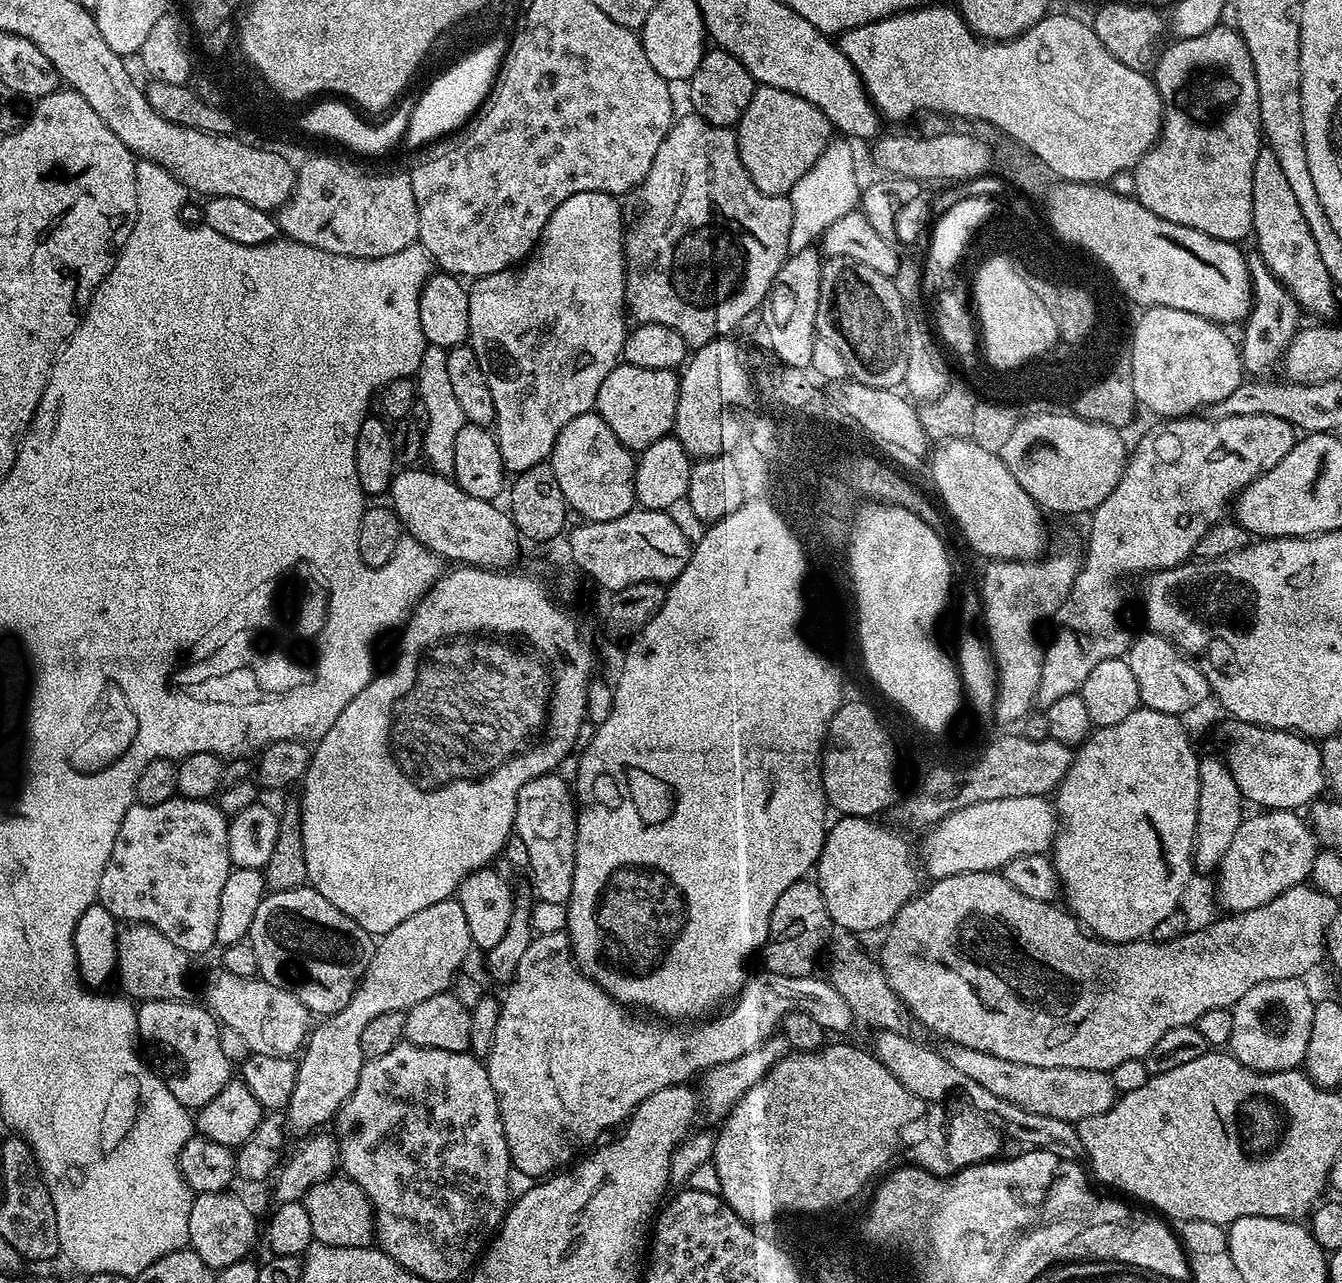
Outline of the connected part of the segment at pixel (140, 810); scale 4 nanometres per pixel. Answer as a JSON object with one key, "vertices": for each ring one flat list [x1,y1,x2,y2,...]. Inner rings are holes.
{"vertices":[[173,798,166,802,158,802,158,806,146,806,133,802,126,810,126,818,122,818,118,826,118,834,114,838,114,850,110,850,110,858,102,870,102,882,98,882,98,894,96,895,98,903,105,907,117,922,154,926,159,932,166,934,166,938,170,938,174,946,178,946,189,954,204,952,208,947,213,947,216,944,216,931,218,930,218,910,220,909,218,901,222,898,222,886,226,886,226,878,233,870,228,845,228,822,229,817,225,816,212,800]]}

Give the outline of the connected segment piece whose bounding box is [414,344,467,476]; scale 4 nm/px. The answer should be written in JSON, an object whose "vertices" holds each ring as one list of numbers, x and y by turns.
{"vertices":[[433,344,425,345,422,362,419,363,419,370,416,371,414,378,417,397,426,408,427,414,427,422,423,427,423,457,433,471,440,475,450,476,454,468,455,439,458,438,458,433,462,430,462,426,467,423,467,420,462,411,462,406,459,405,454,390,451,388,450,377,447,373,447,357,447,349]]}

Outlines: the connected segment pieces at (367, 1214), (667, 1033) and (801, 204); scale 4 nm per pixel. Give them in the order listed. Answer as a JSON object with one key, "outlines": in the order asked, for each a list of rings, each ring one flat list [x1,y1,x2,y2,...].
{"outlines":[[[329,1178,310,1186,305,1193,302,1202,306,1206,306,1214,310,1214,310,1226,314,1229,313,1241,326,1246,346,1246,347,1248,367,1248,373,1243,376,1235,376,1213,373,1209,370,1198,353,1180,347,1178]],[[567,931,533,935,530,946,526,946,522,958,518,961,518,970,514,974,511,984,507,985,505,992,508,993,502,996,498,1030,494,1030,494,1042,490,1046,486,1057,490,1086,494,1086,496,1097,498,1098,500,1121,504,1127,504,1137,508,1143,508,1153,512,1159,512,1168,522,1170,522,1174,544,1178,549,1174,555,1173,557,1170,563,1169,565,1166,571,1165,581,1153,591,1149,601,1139,599,1136,607,1128,612,1128,615,1124,617,1126,623,1125,631,1117,634,1109,643,1100,650,1098,650,1094,658,1094,658,1090,662,1090,663,1088,691,1081,690,1078,696,1071,695,1076,697,1073,703,1074,708,1068,718,1066,720,1063,731,1062,744,1054,750,1053,755,1047,762,1046,764,1042,772,1037,777,1029,781,1027,783,1019,791,1012,810,1014,810,1018,814,1018,814,1022,821,1024,829,1033,850,1031,852,1024,854,1025,854,1017,850,1006,846,1006,846,998,842,998,842,994,838,994,838,990,834,990,834,986,829,984,827,979,820,977,819,980,818,976,813,974,811,976,803,976,802,978,786,978,782,974,760,970,757,976,749,975,745,979,743,986,740,987,739,992,734,997,734,1002,729,1003,719,1014,713,1015,703,1022,692,1022,687,1026,669,1026,664,1022,647,1024,644,1020,635,1020,631,1016,633,1013,625,1005,620,1004,610,994,606,994,606,990,602,990,590,978,582,975,580,969,576,967,576,961,572,958,572,943]],[[848,138,829,140,818,162,814,162,814,166,810,166,810,170,806,170,798,182,794,182,787,195,788,201,792,203,789,253,813,247,823,237,826,229,838,222,838,218,857,211,862,183,856,177,856,152,852,149,852,144,853,141]]]}

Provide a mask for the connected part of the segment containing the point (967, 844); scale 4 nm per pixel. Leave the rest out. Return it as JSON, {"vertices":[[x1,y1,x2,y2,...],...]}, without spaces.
{"vertices":[[1027,796,1026,798,994,798,990,802,974,802,974,806,962,806,962,810,954,810,946,818,942,818,938,824,933,824,927,829,928,832,924,836,924,841,921,842,920,848,918,844,918,856,921,861,928,863,929,877,932,880,941,880,947,876,954,874,966,874,967,872,994,872,1003,869,1004,865,1011,862,1019,856,1028,854,1044,854,1051,849,1052,844,1056,841,1056,833,1058,831,1058,817,1051,799,1043,796]]}

